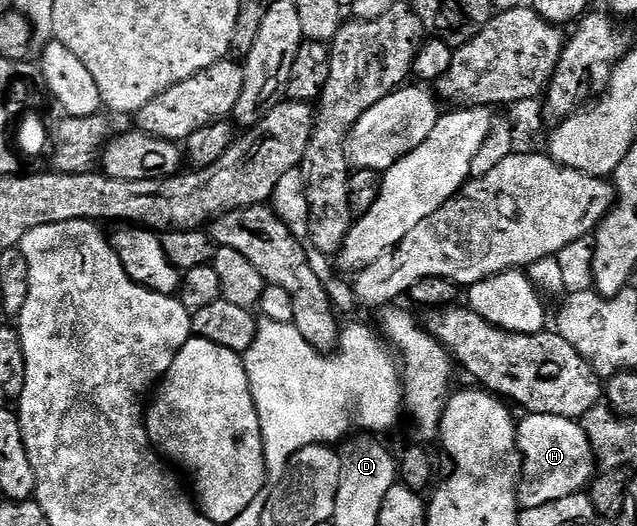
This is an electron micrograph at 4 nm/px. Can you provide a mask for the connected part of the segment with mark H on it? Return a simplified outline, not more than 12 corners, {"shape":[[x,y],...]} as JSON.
{"shape":[[578,420],[517,421],[523,509],[581,493],[596,457]]}

